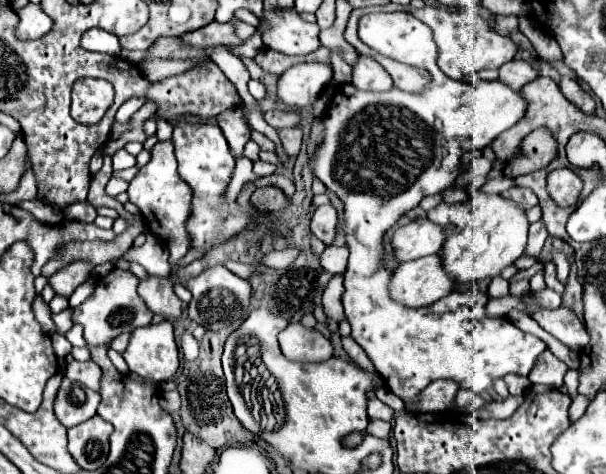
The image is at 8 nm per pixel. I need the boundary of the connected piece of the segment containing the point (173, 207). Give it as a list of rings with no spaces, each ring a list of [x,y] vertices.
[[[170,141],[156,143],[152,147],[152,159],[140,169],[140,175],[130,181],[128,187],[130,201],[138,205],[144,221],[148,223],[148,229],[152,231],[154,223],[154,233],[166,243],[170,251],[170,265],[172,265],[172,277],[180,271],[180,259],[186,257],[188,249],[192,247],[192,239],[186,231],[186,223],[192,215],[192,189],[188,183],[184,183],[176,171],[176,157],[174,157],[174,145]]]

